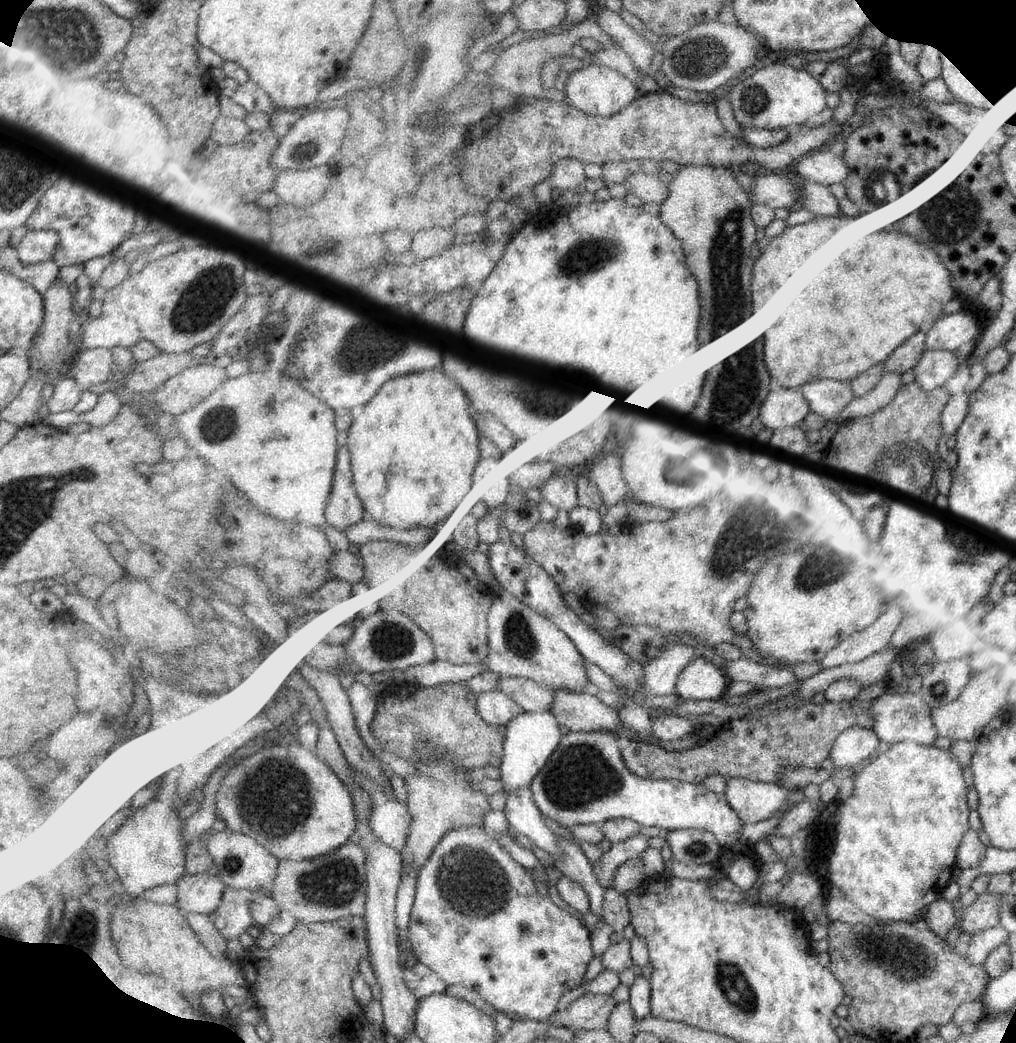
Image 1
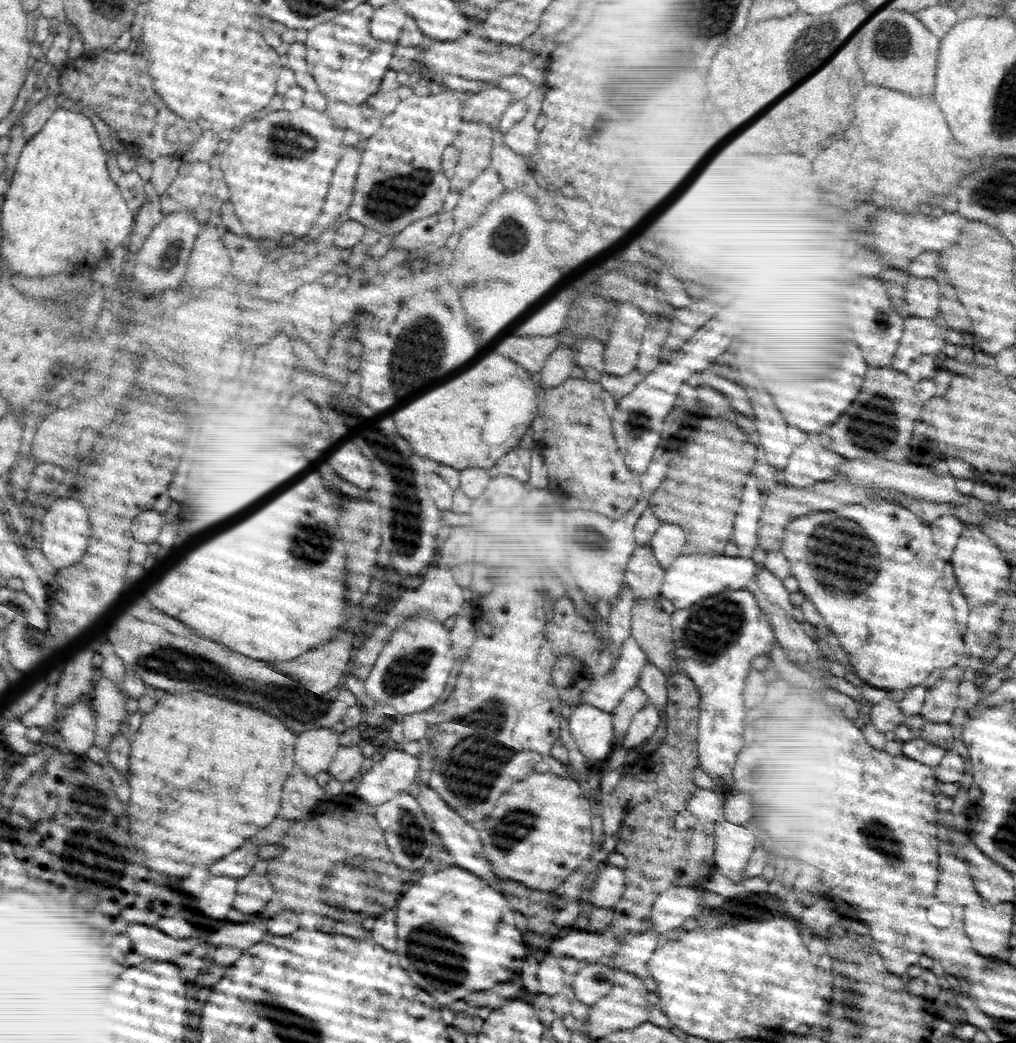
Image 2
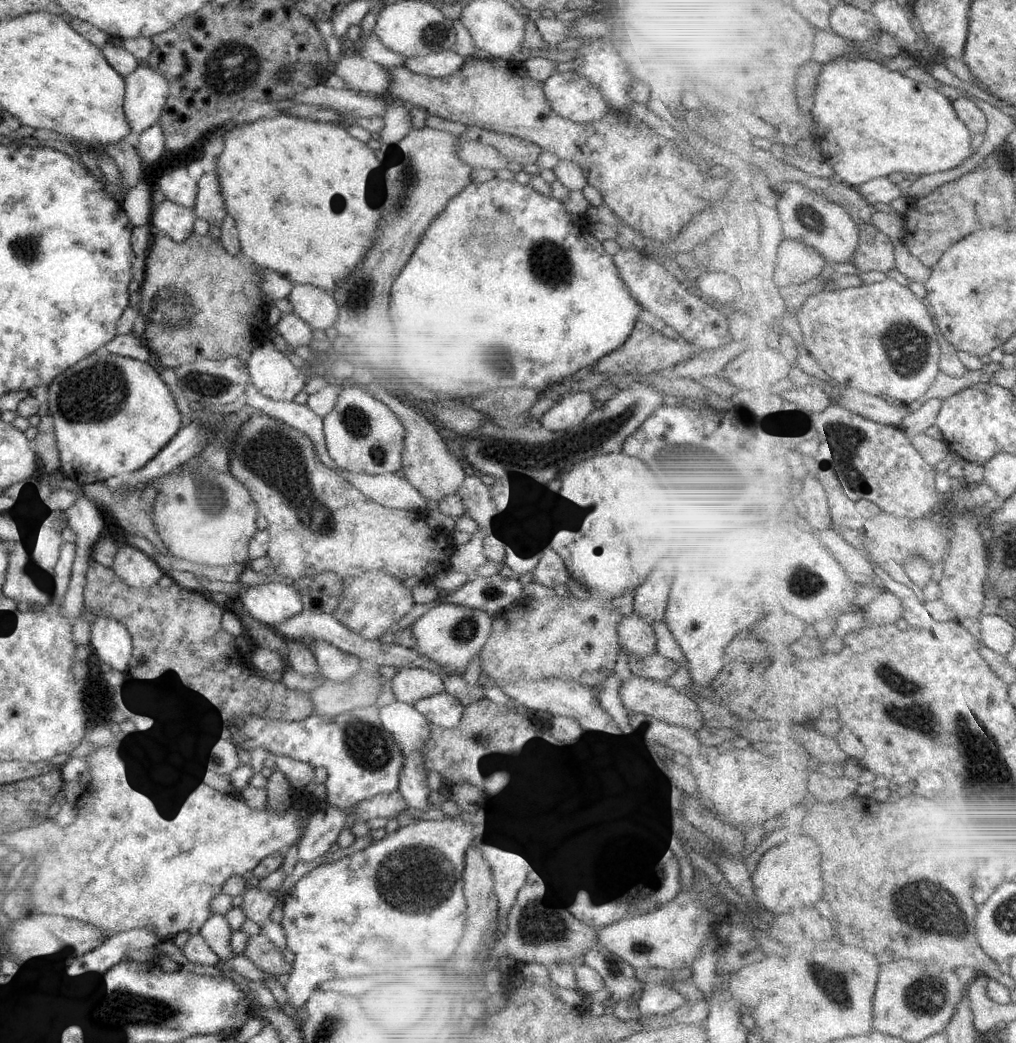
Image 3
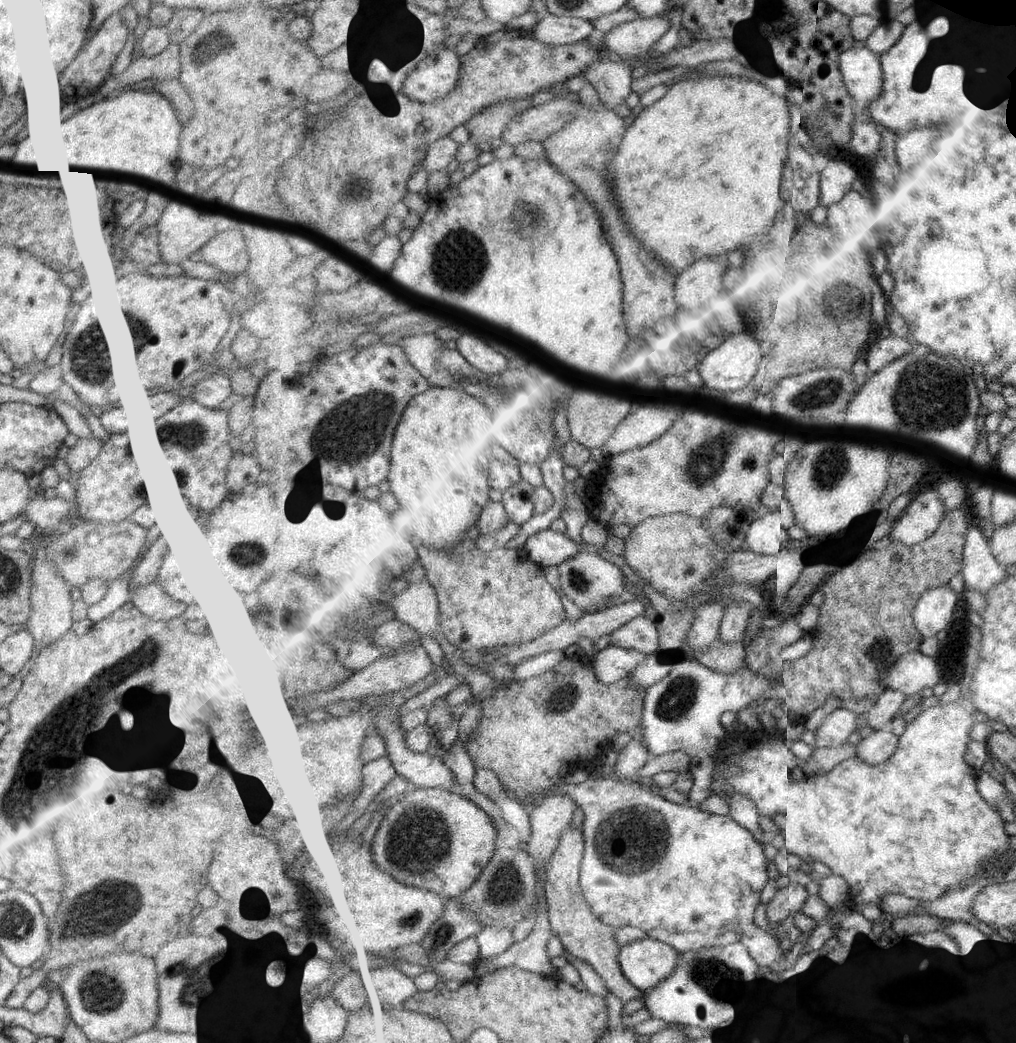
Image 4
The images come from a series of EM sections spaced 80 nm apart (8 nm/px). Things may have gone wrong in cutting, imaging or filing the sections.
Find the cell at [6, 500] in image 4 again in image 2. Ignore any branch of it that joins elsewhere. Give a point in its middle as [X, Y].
[387, 21]

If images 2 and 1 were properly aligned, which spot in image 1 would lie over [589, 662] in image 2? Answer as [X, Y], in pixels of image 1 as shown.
[636, 661]

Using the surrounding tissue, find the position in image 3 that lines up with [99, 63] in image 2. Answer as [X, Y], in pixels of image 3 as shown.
[1010, 179]

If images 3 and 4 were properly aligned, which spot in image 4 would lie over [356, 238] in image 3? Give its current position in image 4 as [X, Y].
[654, 208]

